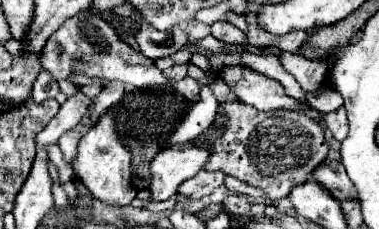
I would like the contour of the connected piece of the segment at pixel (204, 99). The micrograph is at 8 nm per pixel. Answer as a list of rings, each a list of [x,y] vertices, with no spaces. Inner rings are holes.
[[[206,83],[200,91],[200,103],[196,103],[188,115],[182,119],[182,123],[176,125],[174,133],[170,133],[170,137],[166,139],[166,145],[178,145],[178,143],[188,143],[190,139],[194,139],[196,135],[204,133],[204,129],[208,129],[216,117],[216,109],[218,109],[218,101],[212,93],[210,83]]]

